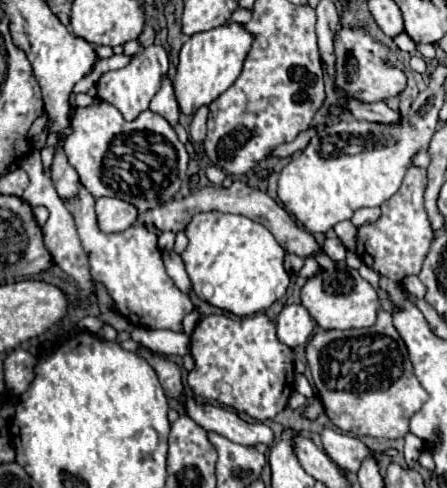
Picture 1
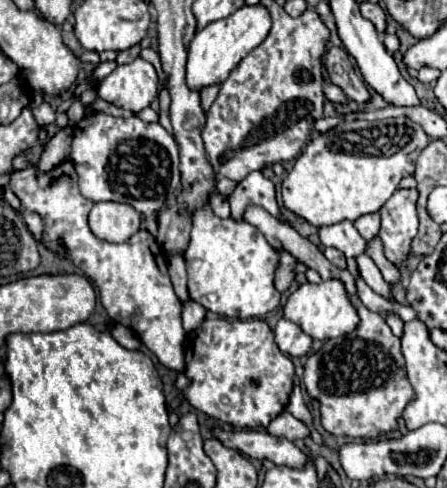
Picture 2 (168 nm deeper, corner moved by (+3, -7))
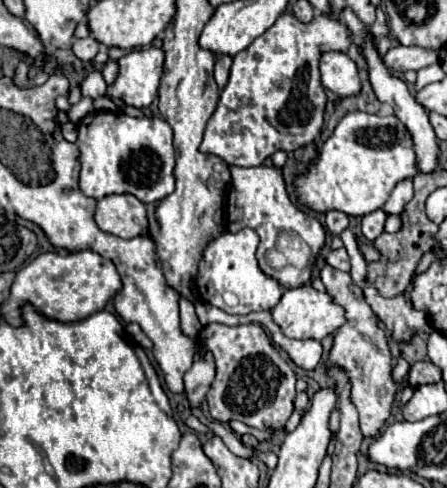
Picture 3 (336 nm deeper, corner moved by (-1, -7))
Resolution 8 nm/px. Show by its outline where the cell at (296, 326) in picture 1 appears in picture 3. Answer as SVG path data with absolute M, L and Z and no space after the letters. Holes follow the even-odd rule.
M271 323L269 331L271 331L275 345L279 345L293 359L293 363L297 367L301 367L301 369L315 369L317 367L317 363L321 359L321 343L319 341L291 339L279 327L275 327L275 323Z

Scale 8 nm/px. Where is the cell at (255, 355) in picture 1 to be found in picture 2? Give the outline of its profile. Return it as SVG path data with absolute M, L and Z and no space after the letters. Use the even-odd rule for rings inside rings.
M205 319L199 329L187 335L185 361L191 385L183 397L195 409L235 429L265 429L289 403L295 369L275 345L273 331L263 319Z

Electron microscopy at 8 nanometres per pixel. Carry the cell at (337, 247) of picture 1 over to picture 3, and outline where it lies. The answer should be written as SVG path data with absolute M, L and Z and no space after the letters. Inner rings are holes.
M341 247L341 249L335 249L327 255L327 263L339 271L349 271L351 269L351 261L349 261L349 255L347 255L347 249Z

